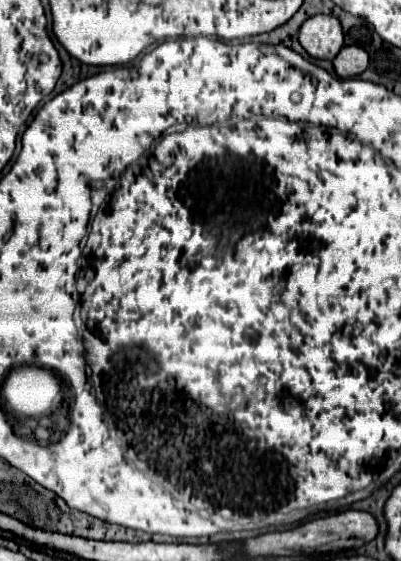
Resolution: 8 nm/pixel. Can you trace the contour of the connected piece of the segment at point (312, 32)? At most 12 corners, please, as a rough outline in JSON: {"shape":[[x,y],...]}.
{"shape":[[311,16],[299,42],[311,58],[333,60],[343,30],[333,16]]}

